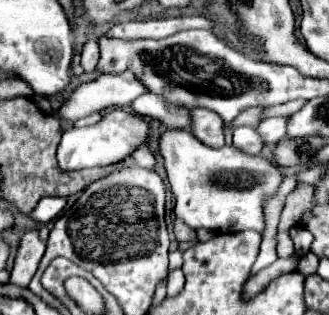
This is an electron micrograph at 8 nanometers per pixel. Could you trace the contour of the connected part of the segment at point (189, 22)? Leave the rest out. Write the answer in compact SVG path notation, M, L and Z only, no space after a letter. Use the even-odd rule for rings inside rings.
M178 16L178 18L150 18L150 20L128 20L114 24L104 38L162 38L186 28L212 28L212 22L204 16Z

